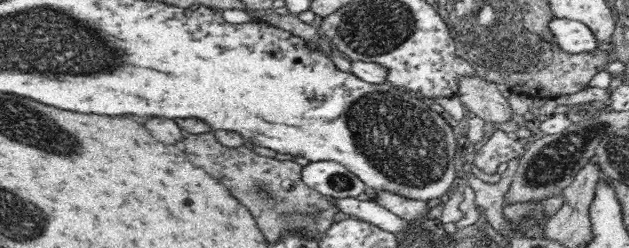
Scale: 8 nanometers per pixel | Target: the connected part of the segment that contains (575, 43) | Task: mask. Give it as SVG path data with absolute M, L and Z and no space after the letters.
M550 18L548 29L551 31L556 45L565 54L582 54L598 48L591 29L577 20Z

